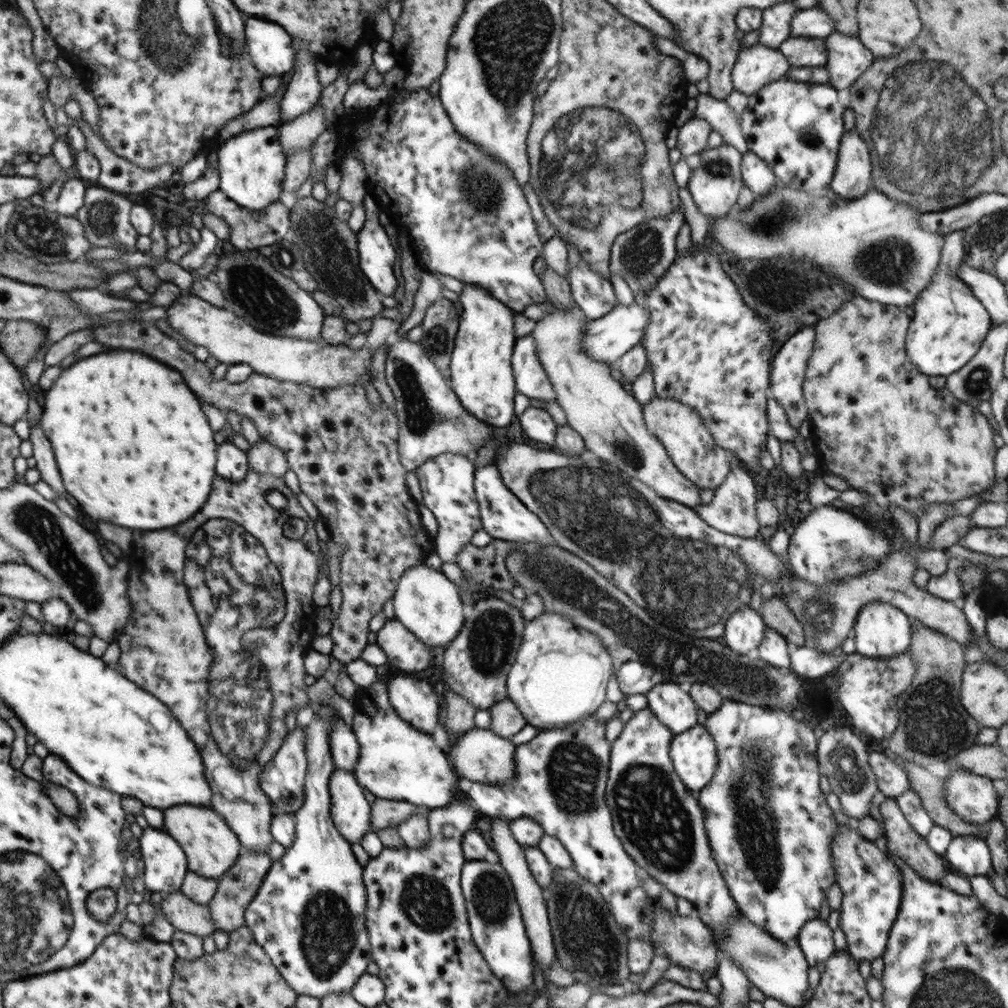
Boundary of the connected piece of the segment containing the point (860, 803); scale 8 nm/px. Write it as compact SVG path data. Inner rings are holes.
M832 728L819 738L816 758L820 771L830 781L831 790L838 796L844 812L855 822L869 816L872 798L878 792L877 778L869 763L865 737L853 728Z

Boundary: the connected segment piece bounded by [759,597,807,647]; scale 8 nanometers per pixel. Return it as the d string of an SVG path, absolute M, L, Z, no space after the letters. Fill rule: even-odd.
M780 597L763 601L759 612L765 625L779 632L791 647L805 646L807 640L803 624Z

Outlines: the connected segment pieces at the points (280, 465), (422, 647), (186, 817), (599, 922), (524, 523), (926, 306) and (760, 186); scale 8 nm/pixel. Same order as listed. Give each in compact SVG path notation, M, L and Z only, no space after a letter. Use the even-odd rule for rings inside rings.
M263 438L248 450L247 460L249 468L262 475L283 478L288 469L284 450L278 449Z
M395 618L387 620L376 633L376 643L382 647L395 671L422 672L430 664L427 644Z
M182 804L163 809L164 831L170 832L182 844L188 855L188 869L204 878L220 879L224 877L226 871L237 862L238 850L240 846L237 833L230 830L230 824L216 812L202 808L202 806L192 806L192 804Z
M574 868L553 870L553 882L544 888L557 960L572 973L576 983L587 984L598 992L600 988L625 985L630 976L628 968L629 939L607 907L601 892Z
M496 465L481 466L476 469L474 478L476 500L480 508L482 528L493 539L501 541L532 541L540 546L554 545L553 536L549 533L540 518L532 513L522 501L506 486Z
M965 228L943 236L938 276L934 276L928 288L914 302L914 316L906 334L905 349L912 364L928 376L948 376L960 370L978 352L982 340L993 327L986 308L956 274L958 266L964 262L967 244Z
M752 151L745 152L741 162L743 184L748 186L754 197L766 196L777 190L777 177L768 163Z

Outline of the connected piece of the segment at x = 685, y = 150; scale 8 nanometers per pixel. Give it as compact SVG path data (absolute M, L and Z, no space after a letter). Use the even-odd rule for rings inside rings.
M694 116L678 128L677 148L686 158L690 154L699 154L708 148L708 136L711 132L710 123L707 120Z

